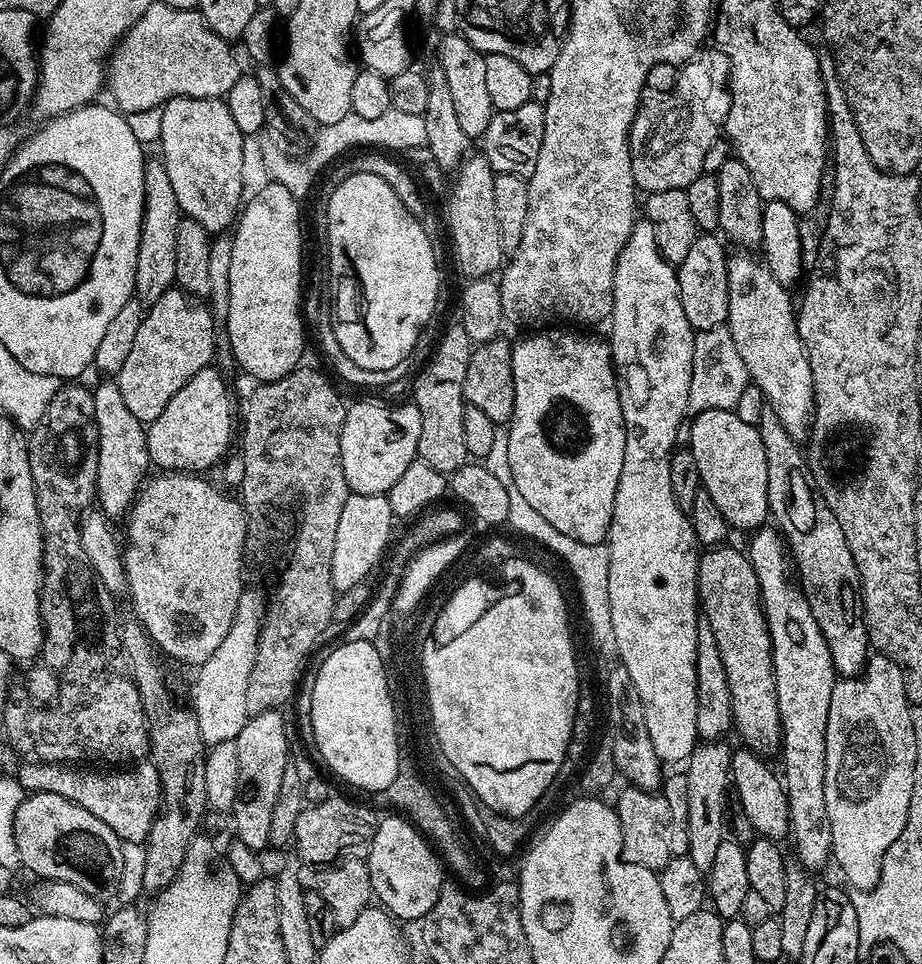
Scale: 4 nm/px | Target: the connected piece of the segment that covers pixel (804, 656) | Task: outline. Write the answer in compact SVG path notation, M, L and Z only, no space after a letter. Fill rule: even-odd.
M775 527L757 528L747 537L746 555L760 587L760 604L764 607L766 626L772 643L772 669L774 670L774 690L778 698L780 715L780 747L778 757L784 763L782 779L786 790L786 802L790 810L790 844L796 847L795 859L809 870L829 863L832 854L832 835L830 834L830 814L826 814L826 718L830 718L830 694L838 679L836 668L826 646L818 622L806 602L803 592L795 583L788 581L790 576L790 556L785 541Z

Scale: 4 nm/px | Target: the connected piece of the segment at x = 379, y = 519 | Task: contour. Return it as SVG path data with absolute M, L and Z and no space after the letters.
M349 495L346 506L342 506L342 515L338 517L334 555L330 557L330 578L337 593L350 590L350 586L358 586L358 582L371 577L370 574L375 570L376 563L379 565L389 551L390 541L393 539L392 523L394 517L387 495Z

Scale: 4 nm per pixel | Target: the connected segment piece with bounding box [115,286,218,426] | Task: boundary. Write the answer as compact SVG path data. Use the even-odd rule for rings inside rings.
M175 286L162 294L158 302L147 305L130 355L115 377L130 414L146 426L152 424L154 418L166 410L170 398L174 398L174 394L178 394L198 370L213 363L217 335L218 326L212 321L211 307Z

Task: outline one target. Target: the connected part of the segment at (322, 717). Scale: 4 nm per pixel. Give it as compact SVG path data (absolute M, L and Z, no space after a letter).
M348 641L340 645L315 669L313 692L313 732L312 744L320 751L324 764L340 780L361 788L364 792L387 793L398 772L400 751L399 736L396 733L395 708L392 705L387 684L386 670L383 668L380 649L373 641Z

